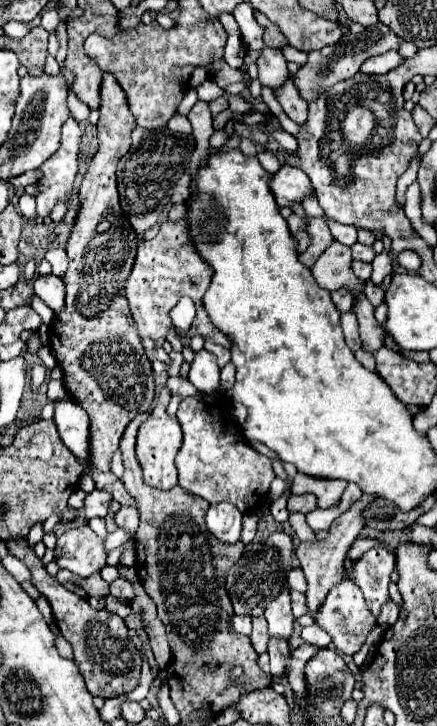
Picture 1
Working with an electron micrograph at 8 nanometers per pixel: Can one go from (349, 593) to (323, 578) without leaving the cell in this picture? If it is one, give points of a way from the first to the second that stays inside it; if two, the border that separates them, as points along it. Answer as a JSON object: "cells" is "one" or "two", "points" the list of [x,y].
{"cells":"two","points":[[313,615],[314,611],[319,610],[320,603],[323,603],[328,591],[344,577]]}

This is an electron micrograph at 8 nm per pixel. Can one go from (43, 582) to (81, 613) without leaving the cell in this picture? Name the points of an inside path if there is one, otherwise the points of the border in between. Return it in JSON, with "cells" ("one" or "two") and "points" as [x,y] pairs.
{"cells":"one","points":[[62,596]]}

